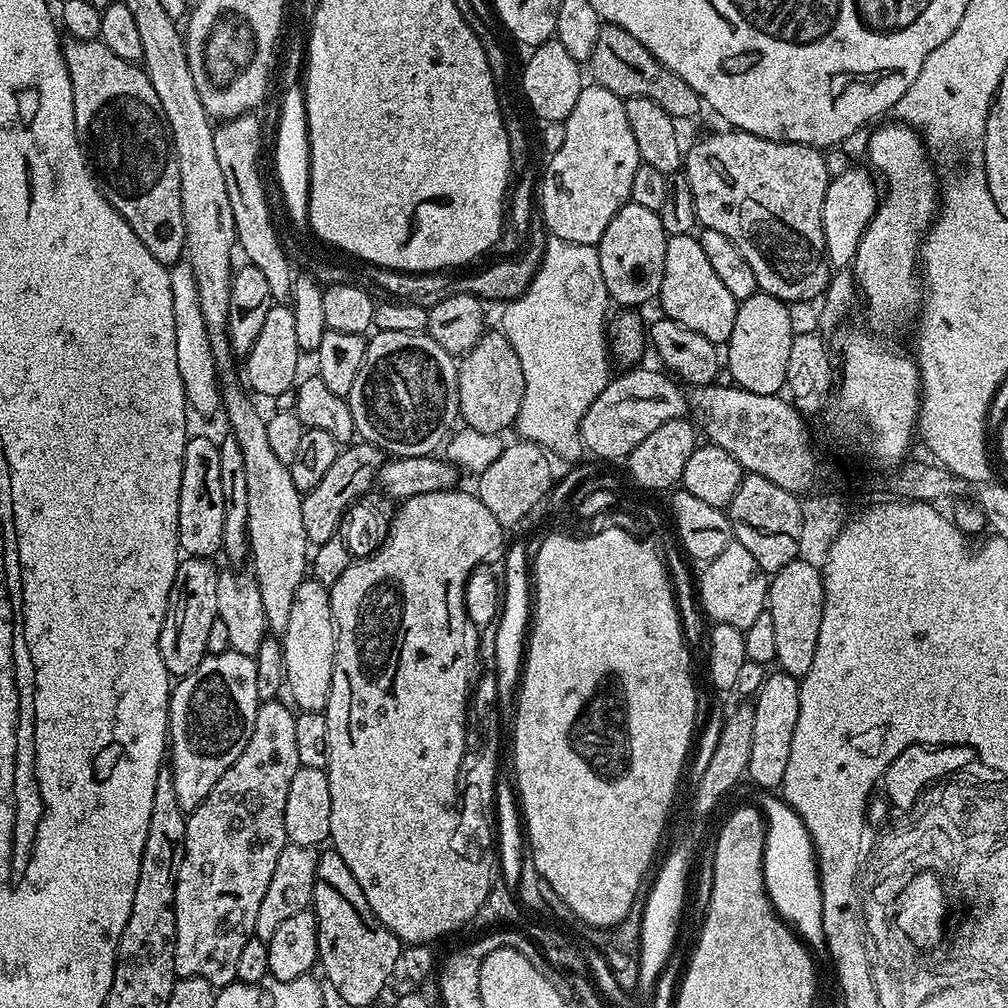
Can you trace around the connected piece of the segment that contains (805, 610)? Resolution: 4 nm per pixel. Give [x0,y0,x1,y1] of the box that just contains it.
[766,558,824,678]

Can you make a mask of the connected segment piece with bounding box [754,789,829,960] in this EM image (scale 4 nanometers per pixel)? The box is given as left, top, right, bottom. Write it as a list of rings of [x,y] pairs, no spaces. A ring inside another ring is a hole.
[[[757,789],[755,794],[755,805],[765,818],[764,885],[772,907],[782,920],[797,930],[815,959],[827,959],[829,955],[822,926],[819,867],[812,837],[800,816],[779,795],[765,789]]]

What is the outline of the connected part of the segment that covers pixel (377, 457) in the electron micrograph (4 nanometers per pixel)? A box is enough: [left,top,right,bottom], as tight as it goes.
[302,442,386,545]

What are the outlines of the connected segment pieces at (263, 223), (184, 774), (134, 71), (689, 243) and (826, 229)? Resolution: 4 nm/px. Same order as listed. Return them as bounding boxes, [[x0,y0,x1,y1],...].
[[214,114,294,302],[168,650,261,814],[63,39,186,266],[658,235,738,345],[822,166,878,270]]

